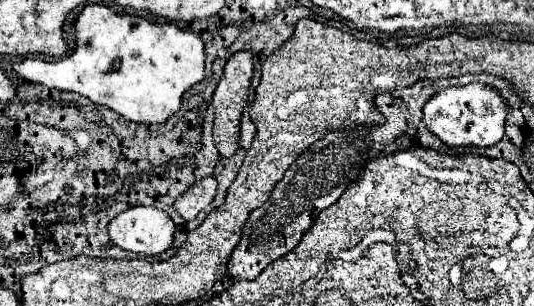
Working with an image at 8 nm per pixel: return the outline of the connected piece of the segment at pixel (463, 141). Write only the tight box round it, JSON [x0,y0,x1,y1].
[422,83,506,147]

